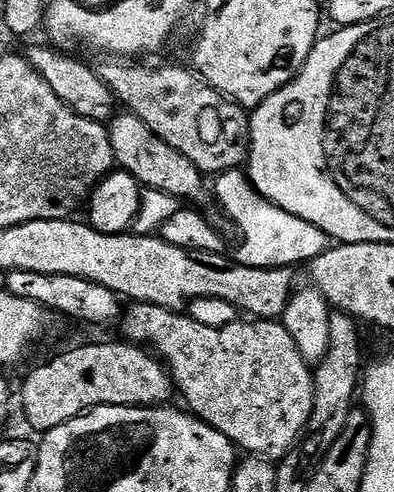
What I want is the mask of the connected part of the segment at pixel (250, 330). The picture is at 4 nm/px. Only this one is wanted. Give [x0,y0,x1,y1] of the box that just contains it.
[118,303,314,459]

